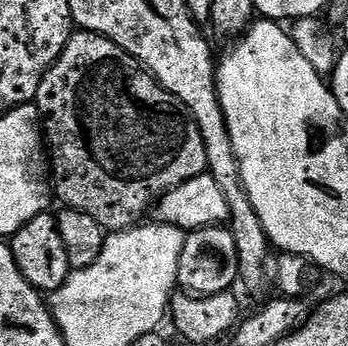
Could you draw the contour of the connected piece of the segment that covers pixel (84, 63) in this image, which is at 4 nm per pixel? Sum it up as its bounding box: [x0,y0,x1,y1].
[36,30,208,232]

